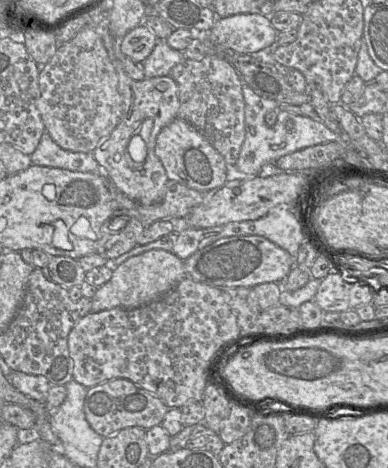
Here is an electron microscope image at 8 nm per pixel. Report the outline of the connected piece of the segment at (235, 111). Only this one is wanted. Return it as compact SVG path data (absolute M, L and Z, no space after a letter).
M222 58L185 59L173 67L169 76L178 87L178 118L197 129L224 158L235 165L245 139L245 102L242 81L234 67Z

